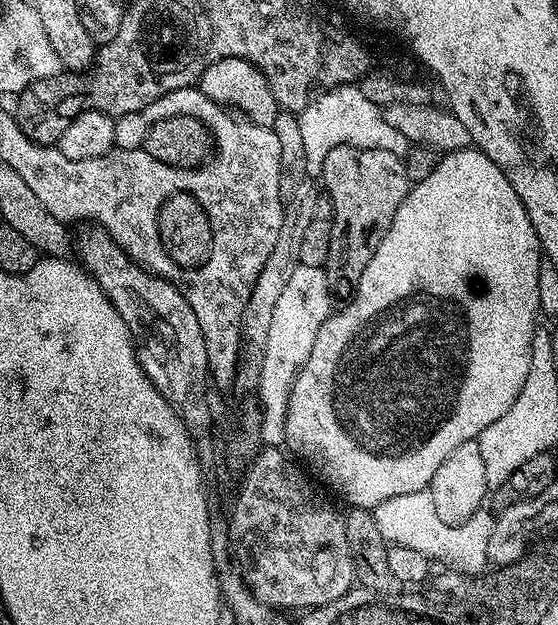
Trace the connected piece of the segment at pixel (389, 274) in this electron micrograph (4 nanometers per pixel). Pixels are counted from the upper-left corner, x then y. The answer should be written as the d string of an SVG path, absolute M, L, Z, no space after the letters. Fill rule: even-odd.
M474 147L440 156L434 171L424 181L414 182L408 188L407 198L401 207L397 207L397 215L393 215L393 223L385 239L381 239L381 247L377 247L373 259L369 259L369 267L365 267L365 275L361 275L359 286L344 304L348 305L340 313L339 310L332 312L321 331L317 331L317 343L313 343L309 359L305 359L300 367L289 395L283 436L286 448L308 470L316 469L320 479L333 492L340 493L348 501L348 506L356 509L373 511L393 496L426 490L433 475L437 475L437 467L449 459L450 453L461 447L461 443L478 439L481 431L485 431L489 423L497 423L497 419L501 419L501 415L513 407L513 399L521 395L521 387L525 387L525 378L529 376L531 344L537 328L535 316L539 317L541 313L538 303L540 262L537 231L533 231L533 223L529 223L529 215L521 199L517 191L513 191L513 183L505 179L501 167L497 167L493 159Z

